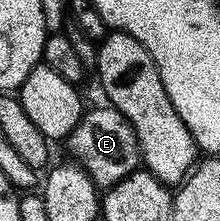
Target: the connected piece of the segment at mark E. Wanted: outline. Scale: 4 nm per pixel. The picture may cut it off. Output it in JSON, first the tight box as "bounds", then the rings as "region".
{"bounds":[64,105,142,188],"region":[[[101,105],[83,113],[70,137],[65,139],[64,146],[70,149],[69,157],[89,172],[98,187],[109,188],[142,166],[142,149],[128,119],[116,107]]]}

